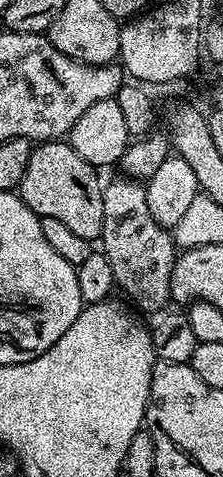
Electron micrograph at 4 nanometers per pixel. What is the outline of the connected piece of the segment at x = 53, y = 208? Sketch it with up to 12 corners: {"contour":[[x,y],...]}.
{"contour":[[63,139],[33,147],[18,195],[96,242],[101,173]]}

